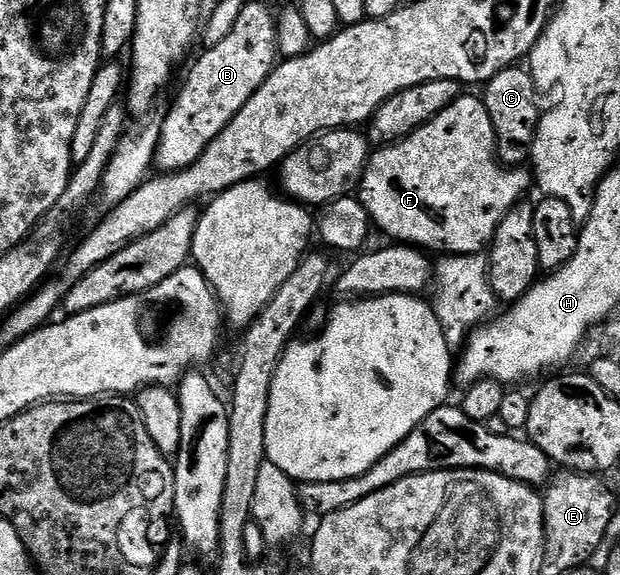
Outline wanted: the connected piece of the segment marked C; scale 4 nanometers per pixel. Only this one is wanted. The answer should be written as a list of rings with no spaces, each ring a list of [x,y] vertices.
[[[515,64],[502,70],[485,83],[484,101],[488,108],[488,116],[492,116],[492,128],[498,145],[498,160],[507,168],[518,168],[529,163],[534,137],[538,131],[538,97],[540,91],[529,69]]]

